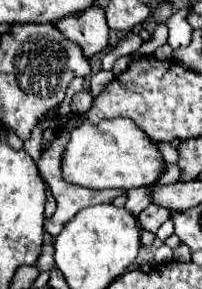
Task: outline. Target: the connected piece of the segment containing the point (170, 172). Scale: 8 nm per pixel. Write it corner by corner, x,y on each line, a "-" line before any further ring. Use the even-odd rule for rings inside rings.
167,165
163,177
157,181
157,185
167,185
167,183
177,183
181,177
181,169
177,165

